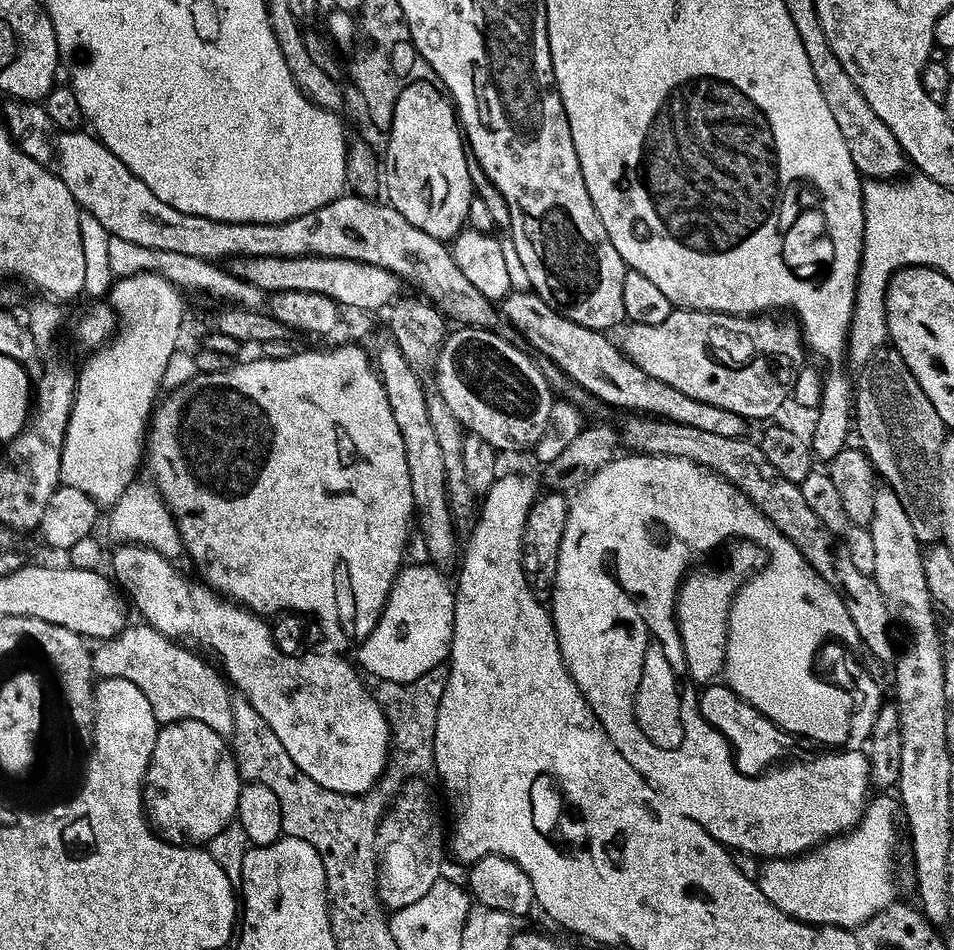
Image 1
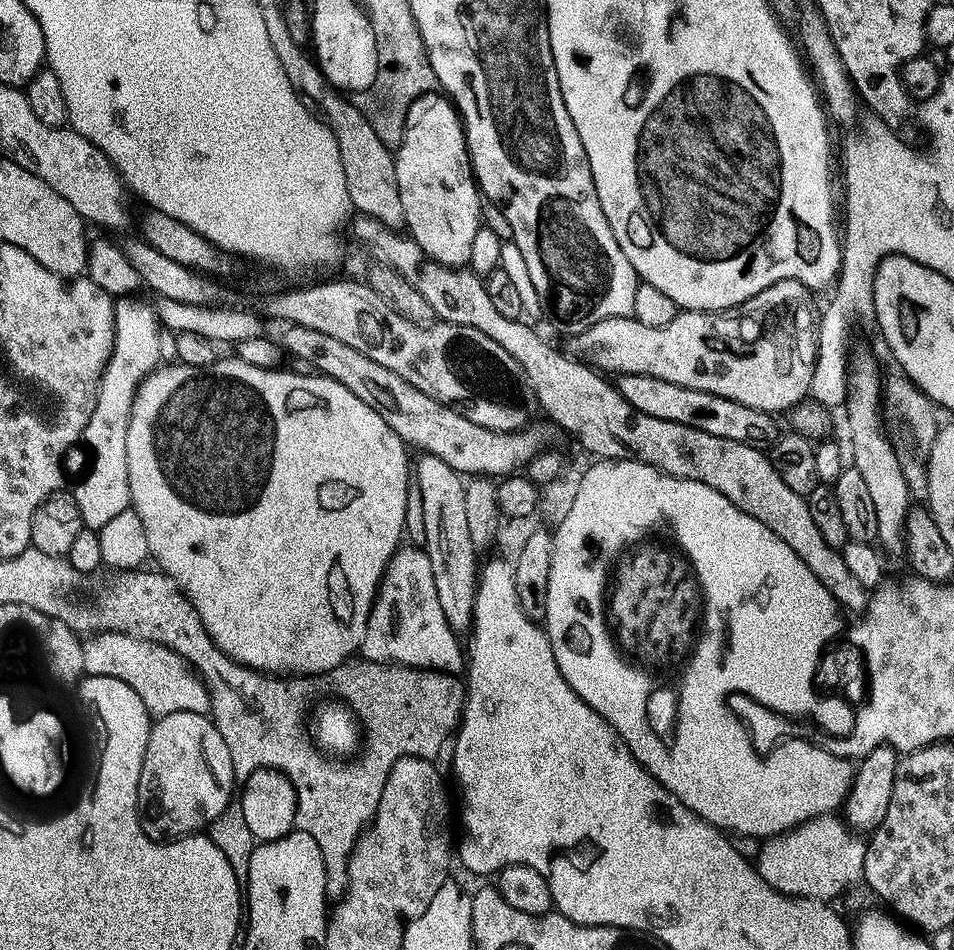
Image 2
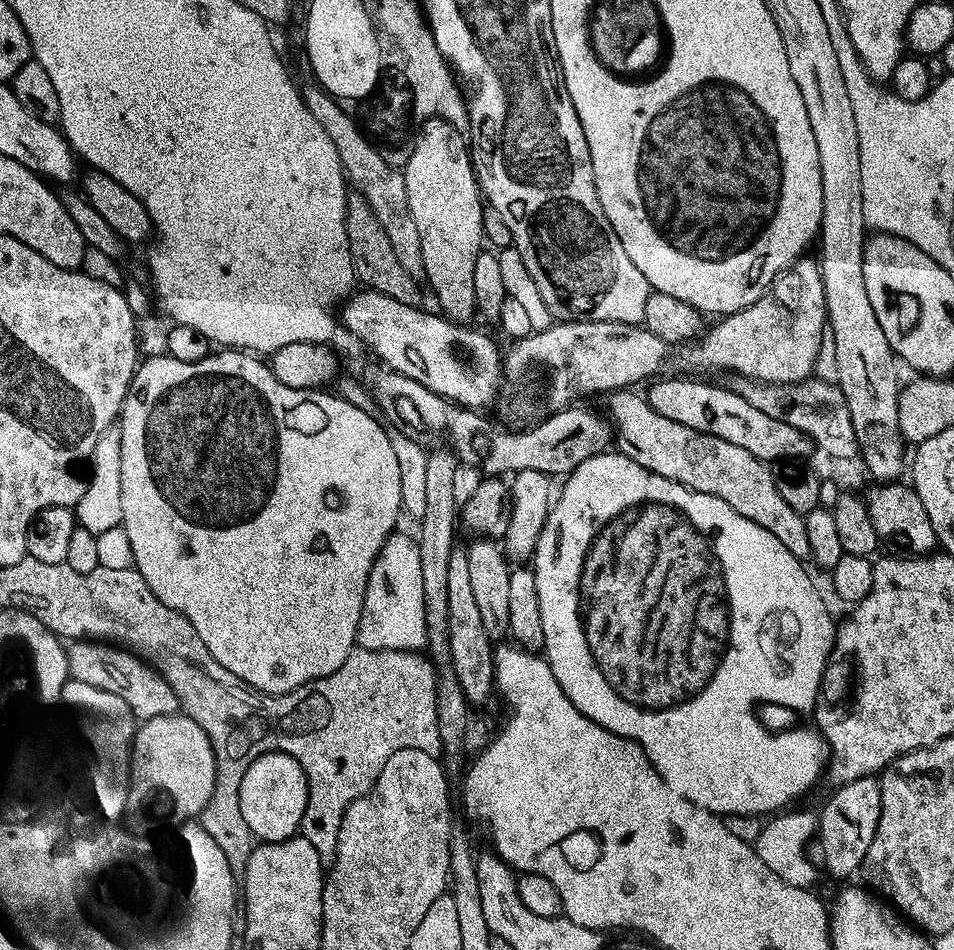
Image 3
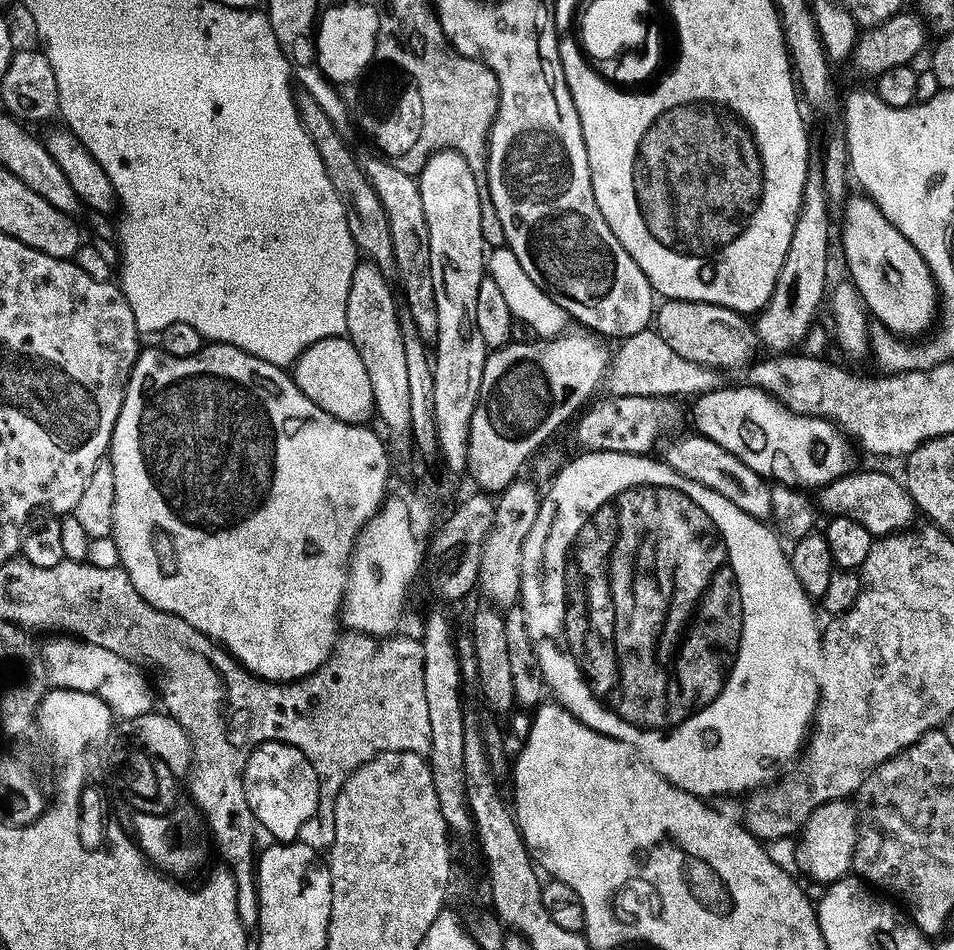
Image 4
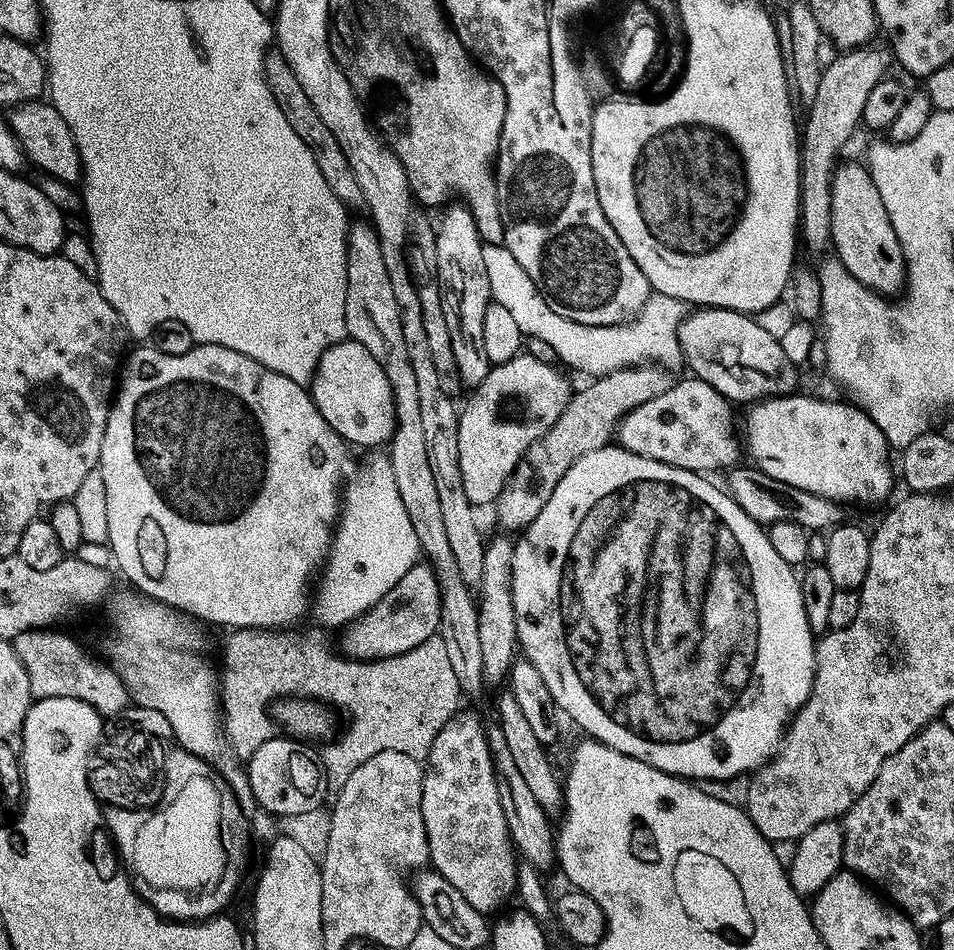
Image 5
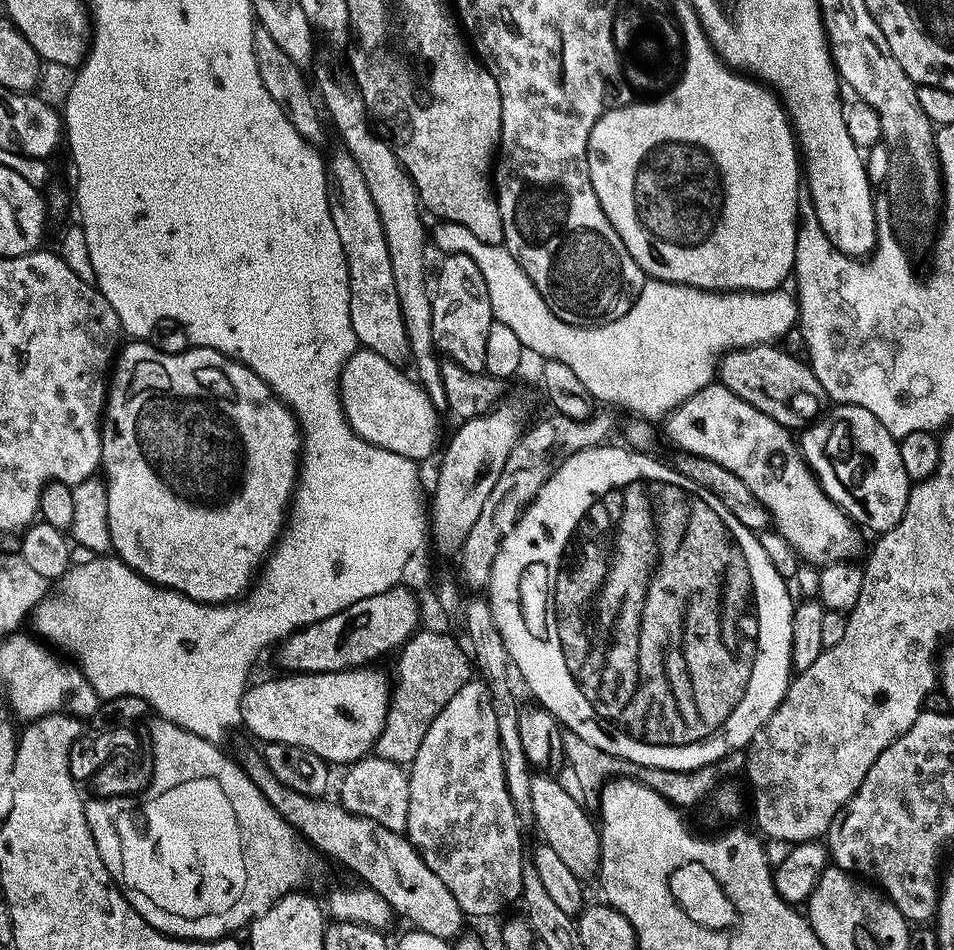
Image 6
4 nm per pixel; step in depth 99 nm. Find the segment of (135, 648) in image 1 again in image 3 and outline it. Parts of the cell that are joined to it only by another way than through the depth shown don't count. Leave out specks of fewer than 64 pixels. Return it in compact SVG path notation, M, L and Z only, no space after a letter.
M92 638L71 641L66 649L69 662L68 674L71 679L78 682L87 682L112 694L118 694L128 703L129 708L141 721L149 720L155 716L174 716L181 711L174 690L170 690L170 686L162 679L159 672L151 664L141 660L139 656L119 646L113 646L107 642L97 642Z

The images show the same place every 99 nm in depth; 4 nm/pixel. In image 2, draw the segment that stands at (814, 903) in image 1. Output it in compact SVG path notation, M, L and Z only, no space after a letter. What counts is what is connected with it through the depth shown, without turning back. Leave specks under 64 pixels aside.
M829 814L816 816L807 820L797 828L783 832L780 836L765 839L760 848L760 853L754 856L756 869L770 887L787 896L804 896L808 900L835 901L835 896L840 896L851 884L860 884L864 874L865 841L859 840L857 833L839 815Z

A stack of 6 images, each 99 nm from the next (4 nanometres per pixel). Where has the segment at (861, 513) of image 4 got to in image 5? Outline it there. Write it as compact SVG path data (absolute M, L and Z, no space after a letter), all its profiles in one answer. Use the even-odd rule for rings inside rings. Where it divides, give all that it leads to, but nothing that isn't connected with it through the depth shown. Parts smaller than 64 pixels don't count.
M736 466L727 473L728 484L726 483L726 491L736 505L744 511L755 524L761 526L771 526L776 523L788 521L796 523L809 533L814 534L819 528L823 530L831 530L845 519L845 509L841 507L837 501L819 496L818 494L810 494L804 488L788 488L788 504L784 501L784 496L770 483L767 476L759 471L753 470L751 467L740 468ZM752 471L752 472L751 472ZM772 488L773 489L772 489ZM841 508L841 509L840 509ZM844 516L844 517L843 517Z

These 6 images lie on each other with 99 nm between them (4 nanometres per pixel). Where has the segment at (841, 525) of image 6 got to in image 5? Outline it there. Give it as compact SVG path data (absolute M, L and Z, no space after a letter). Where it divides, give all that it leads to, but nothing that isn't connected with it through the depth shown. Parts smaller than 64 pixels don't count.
M687 379L675 381L662 394L627 412L616 426L615 439L628 452L675 468L701 474L712 474L708 472L715 468L731 469L739 461L740 450L742 454L737 425L732 425L733 405L714 386Z

